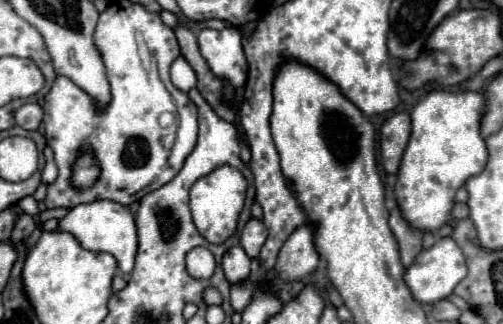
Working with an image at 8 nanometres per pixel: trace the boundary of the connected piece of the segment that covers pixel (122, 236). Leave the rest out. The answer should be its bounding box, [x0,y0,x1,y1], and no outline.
[55,201,137,273]

